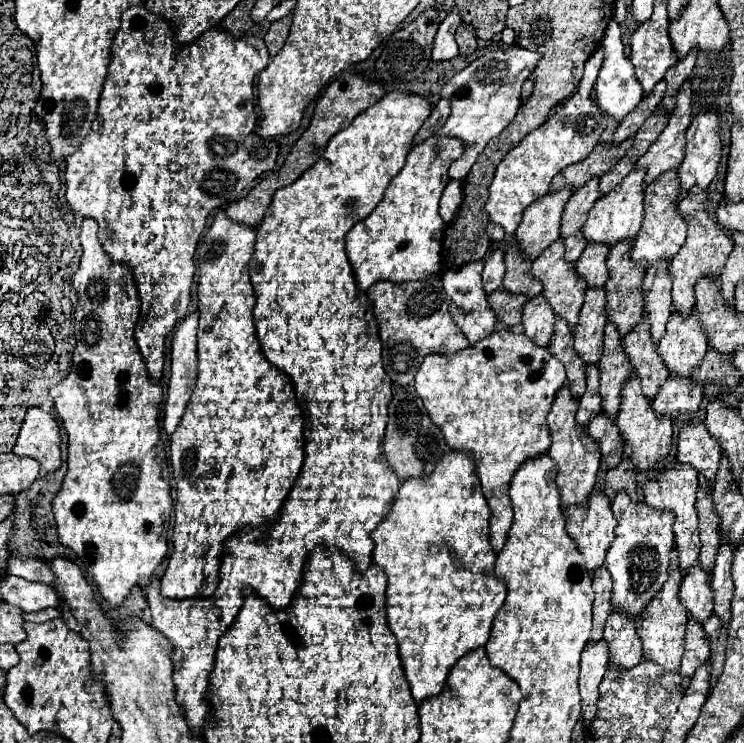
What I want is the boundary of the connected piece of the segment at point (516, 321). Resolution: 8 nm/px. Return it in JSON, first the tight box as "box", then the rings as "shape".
{"box":[488,287,528,327],"shape":[[[498,287],[496,291],[492,291],[492,295],[488,295],[488,303],[494,309],[494,313],[498,315],[498,321],[506,323],[508,327],[520,325],[522,309],[524,309],[526,301],[528,299],[524,295],[508,293],[504,287]]]}

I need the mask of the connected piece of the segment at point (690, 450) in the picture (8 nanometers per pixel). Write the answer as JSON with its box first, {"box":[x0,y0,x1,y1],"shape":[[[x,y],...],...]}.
{"box":[678,421,720,483],"shape":[[[690,421],[680,429],[678,461],[690,463],[712,483],[720,463],[720,445],[708,435],[704,421]]]}

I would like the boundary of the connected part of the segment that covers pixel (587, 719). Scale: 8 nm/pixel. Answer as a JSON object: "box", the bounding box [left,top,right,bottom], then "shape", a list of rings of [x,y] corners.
{"box":[580,641,610,727],"shape":[[[606,641],[588,643],[582,651],[582,665],[580,665],[580,695],[582,695],[582,717],[584,725],[590,727],[596,715],[596,701],[598,701],[598,685],[608,669],[610,655]]]}

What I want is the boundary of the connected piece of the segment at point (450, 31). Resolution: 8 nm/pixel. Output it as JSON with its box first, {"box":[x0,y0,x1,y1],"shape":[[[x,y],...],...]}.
{"box":[432,11,462,61],"shape":[[[450,11],[444,17],[444,21],[440,23],[438,35],[434,39],[434,49],[432,49],[432,59],[434,61],[446,61],[446,59],[452,59],[452,57],[458,55],[458,45],[454,41],[454,33],[456,33],[460,23],[462,23],[462,19],[454,11]]]}

